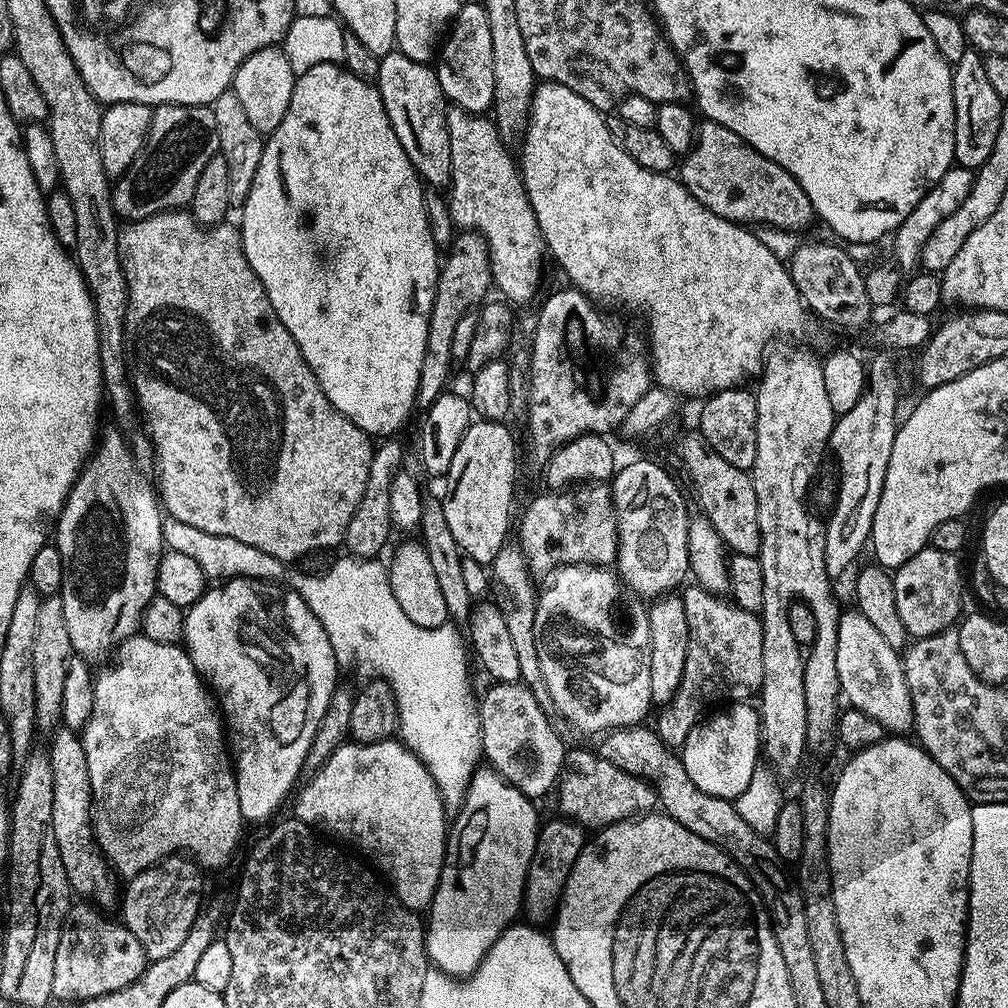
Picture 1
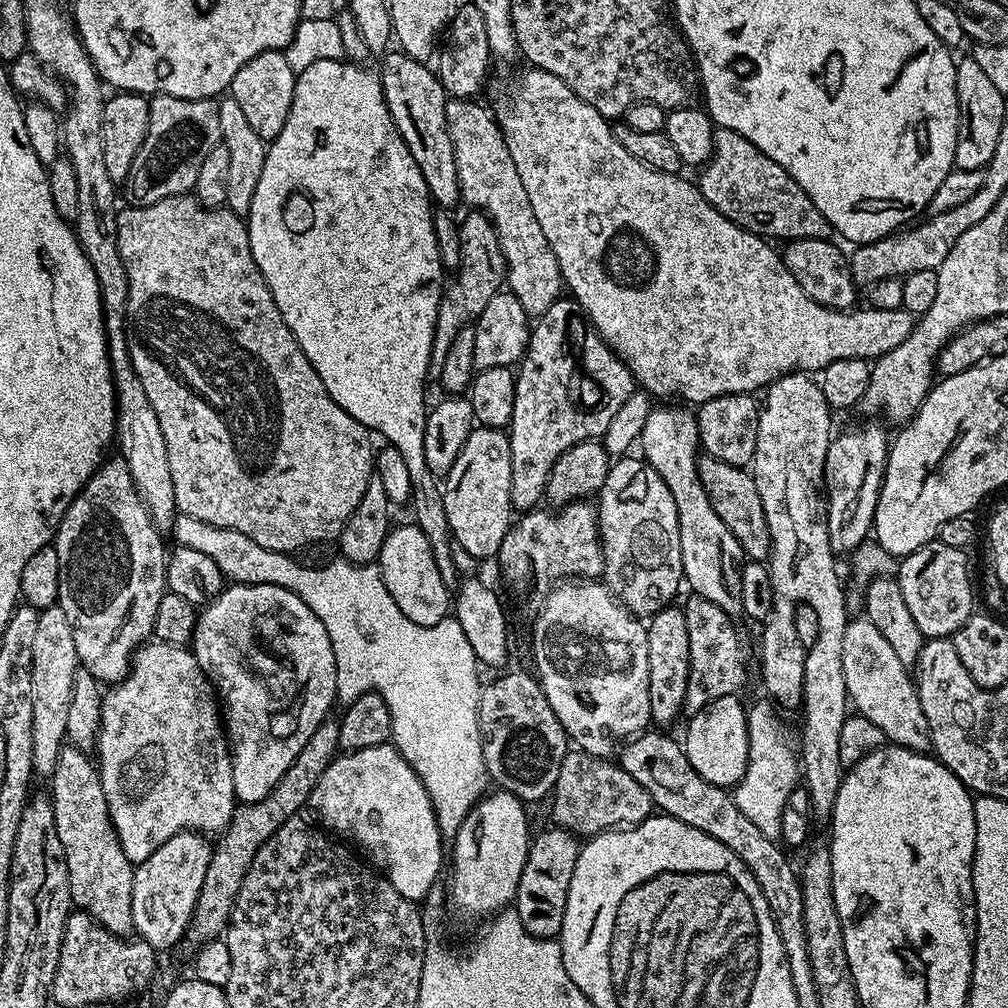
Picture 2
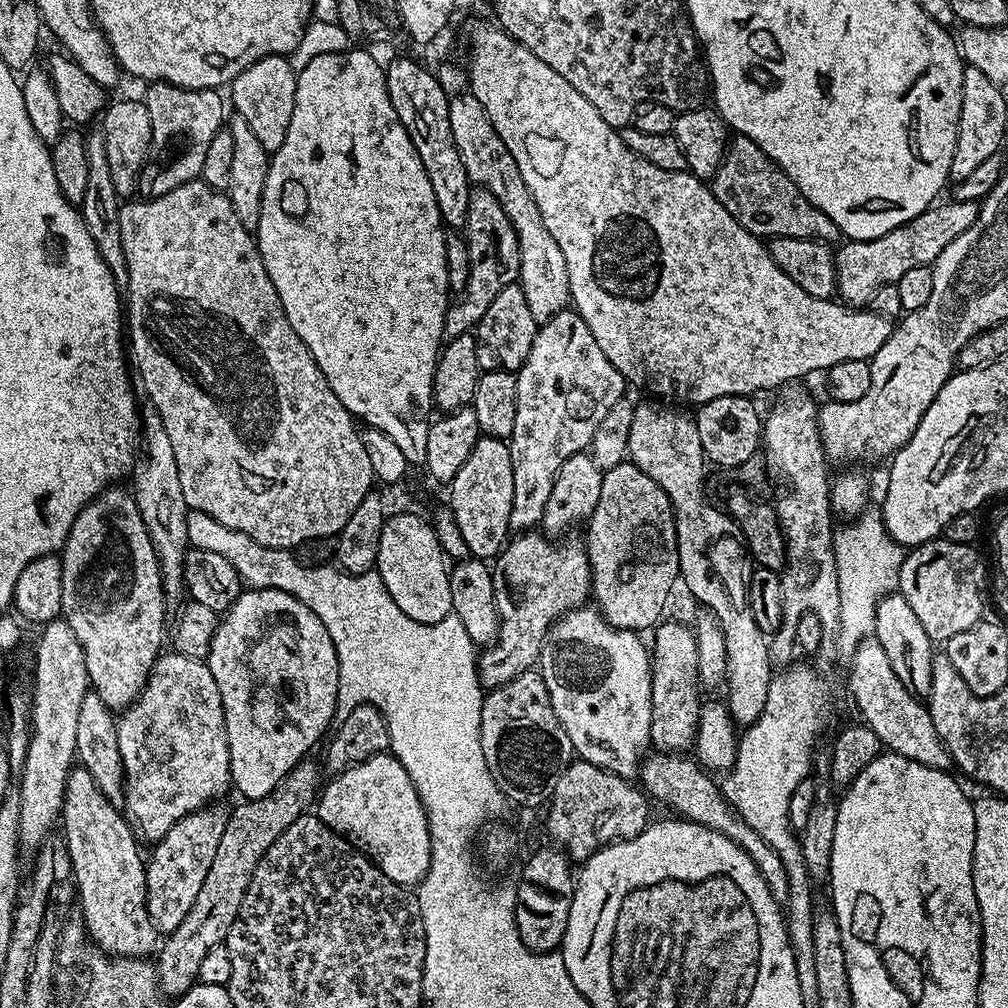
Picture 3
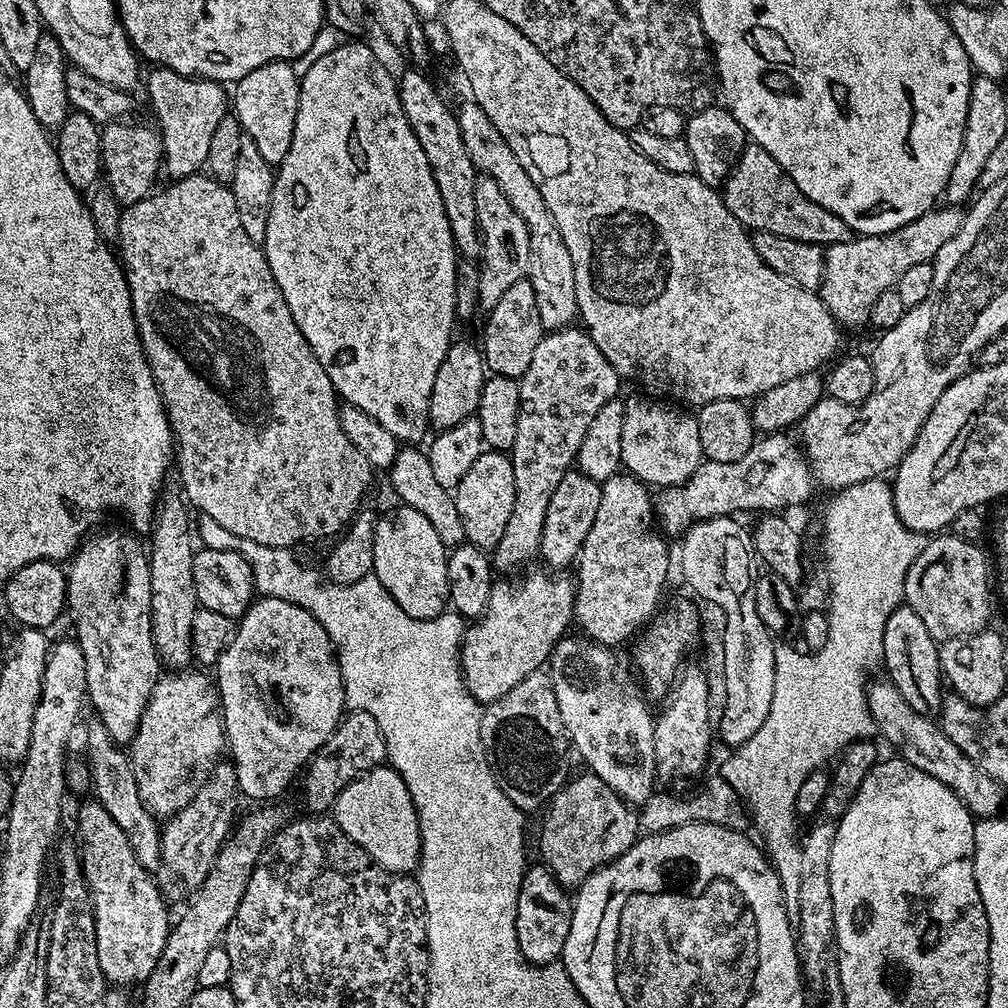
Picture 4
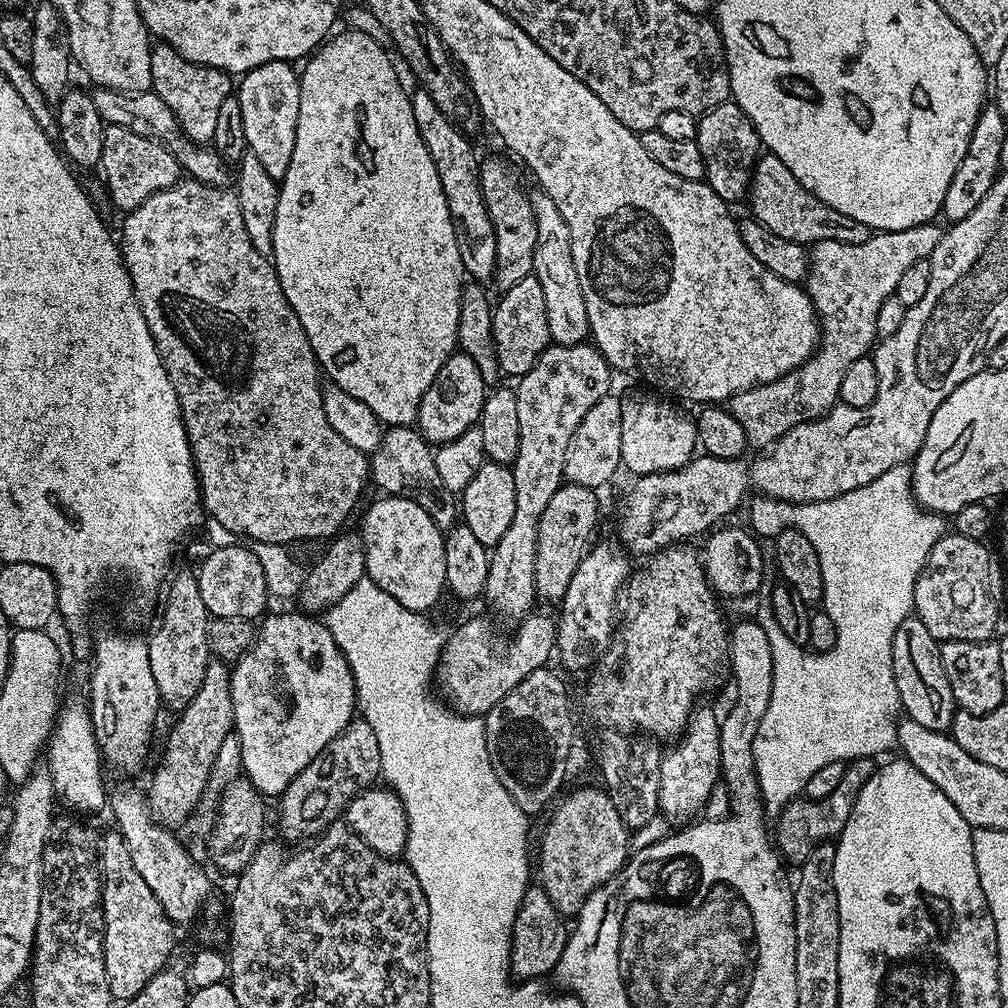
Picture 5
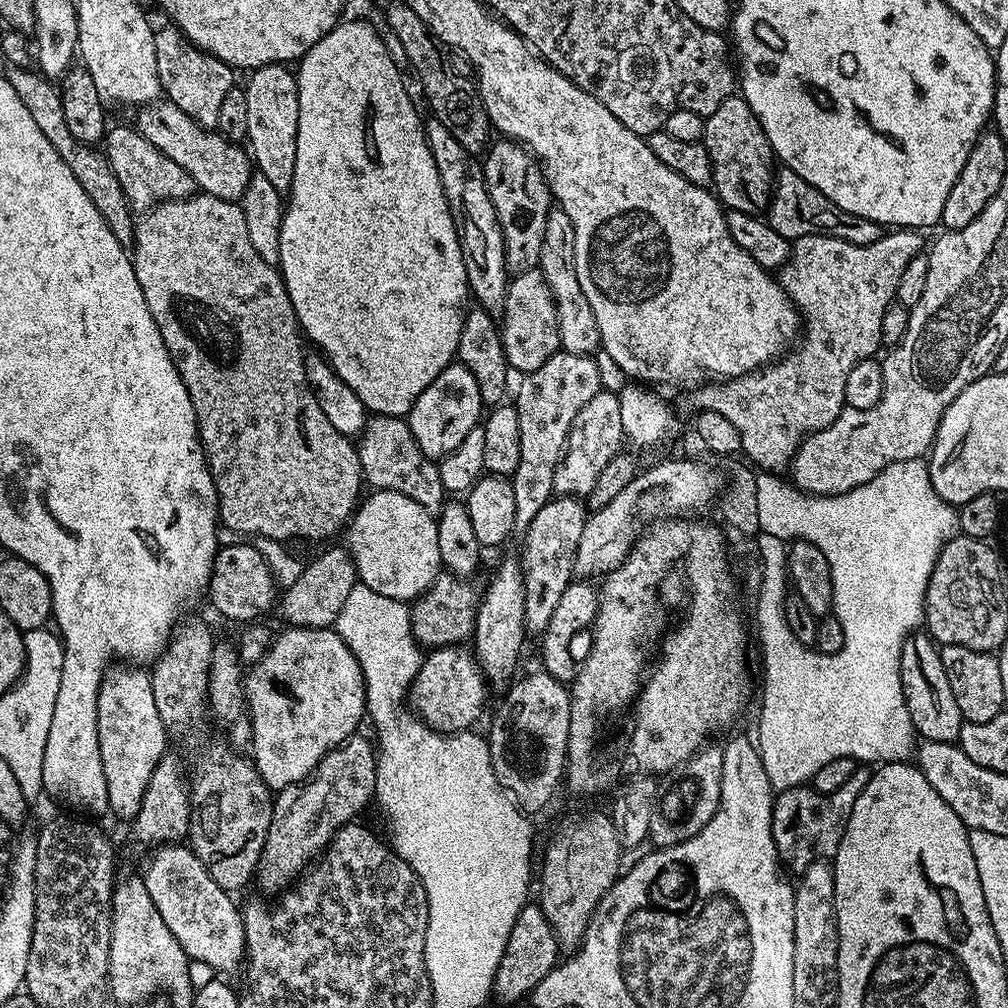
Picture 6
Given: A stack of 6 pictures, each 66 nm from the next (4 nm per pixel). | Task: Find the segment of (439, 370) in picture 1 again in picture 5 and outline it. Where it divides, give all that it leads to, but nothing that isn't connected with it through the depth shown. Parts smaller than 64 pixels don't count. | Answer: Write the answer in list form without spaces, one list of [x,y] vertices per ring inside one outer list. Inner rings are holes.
[[[480,160],[480,185],[482,198],[494,228],[496,239],[496,269],[491,283],[496,284],[497,293],[510,290],[510,286],[522,282],[522,278],[533,275],[534,246],[538,238],[538,226],[534,218],[531,199],[516,185],[516,180],[504,169],[500,160]]]

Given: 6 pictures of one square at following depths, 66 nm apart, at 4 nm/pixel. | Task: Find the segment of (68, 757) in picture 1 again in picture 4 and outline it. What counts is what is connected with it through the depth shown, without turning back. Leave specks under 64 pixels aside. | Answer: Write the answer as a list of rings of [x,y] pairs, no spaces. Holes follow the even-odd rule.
[[[99,802],[91,803],[81,806],[76,820],[80,823],[78,851],[83,861],[84,880],[92,896],[98,964],[109,985],[140,986],[150,978],[154,966],[158,966],[158,958],[162,958],[170,919],[155,882],[148,877],[149,869],[138,862],[130,838],[122,834],[122,826],[110,818]]]

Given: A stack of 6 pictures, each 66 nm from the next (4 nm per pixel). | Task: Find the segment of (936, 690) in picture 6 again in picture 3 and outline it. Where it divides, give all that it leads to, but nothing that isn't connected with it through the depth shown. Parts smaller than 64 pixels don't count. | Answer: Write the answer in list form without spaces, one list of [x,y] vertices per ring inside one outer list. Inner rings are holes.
[[[899,591],[883,596],[876,607],[874,626],[874,638],[880,643],[882,650],[886,650],[886,658],[890,658],[890,666],[894,674],[898,674],[902,686],[906,686],[906,690],[910,690],[917,698],[927,697],[932,681],[934,641],[926,634],[922,622],[918,622],[918,614],[914,614],[910,602],[906,602]]]

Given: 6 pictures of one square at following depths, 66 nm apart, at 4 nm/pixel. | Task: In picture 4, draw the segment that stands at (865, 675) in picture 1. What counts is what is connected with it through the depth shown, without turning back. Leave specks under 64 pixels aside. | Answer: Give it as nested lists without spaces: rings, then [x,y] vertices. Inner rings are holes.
[[[873,679],[867,689],[868,709],[875,731],[881,732],[888,739],[889,746],[896,748],[895,755],[899,759],[910,766],[918,766],[918,770],[930,774],[930,778],[938,778],[942,786],[950,786],[950,790],[958,794],[958,798],[968,807],[973,817],[1001,815],[1003,808],[1000,807],[1004,804],[1006,789],[994,782],[990,774],[974,766],[974,762],[970,762],[970,758],[966,758],[966,754],[962,754],[962,750],[958,750],[958,746],[954,746],[954,742],[946,738],[946,734],[933,717],[918,714],[914,706],[910,706],[910,702],[906,702],[906,698],[902,698],[902,694],[898,694],[898,690],[887,679]]]

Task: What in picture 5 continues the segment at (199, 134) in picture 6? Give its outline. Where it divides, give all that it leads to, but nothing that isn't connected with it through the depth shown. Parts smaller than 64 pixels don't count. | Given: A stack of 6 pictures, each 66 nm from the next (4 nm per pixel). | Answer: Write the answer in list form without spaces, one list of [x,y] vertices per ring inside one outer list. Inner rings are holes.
[[[96,86],[91,89],[91,94],[94,106],[98,108],[98,114],[104,119],[105,125],[122,126],[126,130],[134,130],[134,134],[142,134],[142,138],[160,141],[176,155],[176,161],[191,179],[203,184],[213,184],[216,188],[225,187],[229,183],[230,168],[223,157],[212,146],[192,143],[184,135],[170,106],[166,106],[166,102],[162,102],[162,98],[158,98],[156,92],[149,90],[129,94],[120,92],[116,88]]]

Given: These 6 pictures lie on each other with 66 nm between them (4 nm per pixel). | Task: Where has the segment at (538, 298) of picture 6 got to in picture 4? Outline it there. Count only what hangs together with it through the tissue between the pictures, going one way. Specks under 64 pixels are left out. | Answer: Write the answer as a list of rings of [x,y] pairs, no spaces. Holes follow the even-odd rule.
[[[527,278],[514,282],[506,294],[488,313],[488,321],[484,324],[485,369],[491,375],[505,376],[511,380],[526,374],[526,366],[530,366],[530,358],[534,358],[534,349],[546,334],[542,322],[538,318],[538,302],[534,298],[534,286]]]

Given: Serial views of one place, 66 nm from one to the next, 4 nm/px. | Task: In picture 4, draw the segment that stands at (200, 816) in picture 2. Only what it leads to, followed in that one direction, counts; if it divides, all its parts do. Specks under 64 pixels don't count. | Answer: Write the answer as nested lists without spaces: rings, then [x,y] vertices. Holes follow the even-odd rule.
[[[185,671],[183,674],[161,675],[157,679],[150,702],[142,714],[142,722],[130,745],[130,759],[134,778],[138,782],[138,794],[148,811],[157,818],[170,818],[200,789],[200,783],[212,773],[212,767],[225,751],[224,721],[218,711],[217,689],[211,679],[200,672]]]

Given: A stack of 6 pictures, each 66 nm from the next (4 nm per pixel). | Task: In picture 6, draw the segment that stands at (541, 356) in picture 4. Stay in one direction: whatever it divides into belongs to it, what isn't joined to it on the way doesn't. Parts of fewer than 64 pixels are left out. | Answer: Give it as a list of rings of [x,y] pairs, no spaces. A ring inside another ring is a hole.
[[[566,351],[554,353],[546,363],[538,366],[538,370],[527,373],[516,392],[514,403],[518,410],[518,435],[522,437],[522,455],[518,461],[518,470],[514,470],[511,482],[514,486],[514,510],[516,511],[516,528],[523,530],[534,522],[534,514],[546,506],[546,502],[553,499],[554,474],[560,465],[560,458],[564,454],[564,445],[568,442],[568,432],[572,428],[574,418],[602,390],[600,384],[600,368],[595,364],[592,356],[570,354]],[[519,559],[504,560],[497,566],[488,589],[485,592],[483,589],[476,612],[474,655],[489,685],[496,686],[504,683],[507,685],[517,675],[516,663],[520,660],[520,651],[524,648],[524,636],[526,637],[525,614],[524,569],[521,561]]]

